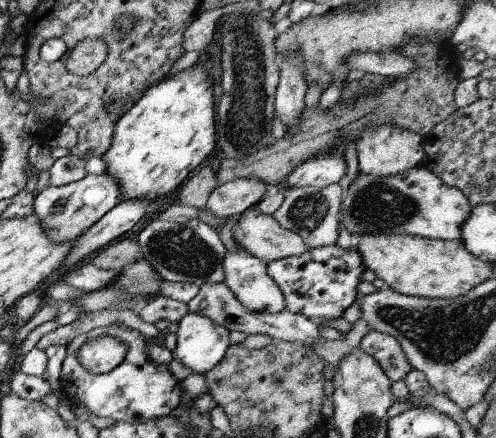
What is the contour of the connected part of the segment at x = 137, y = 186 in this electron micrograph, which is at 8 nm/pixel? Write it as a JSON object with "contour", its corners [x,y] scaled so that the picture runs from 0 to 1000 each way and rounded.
{"contour":[[[391,148],[337,183],[304,196],[230,283],[220,333],[202,356],[218,395],[242,432],[242,461],[288,454],[310,459],[361,427],[377,397],[405,374],[435,329],[425,187],[401,148]]]}

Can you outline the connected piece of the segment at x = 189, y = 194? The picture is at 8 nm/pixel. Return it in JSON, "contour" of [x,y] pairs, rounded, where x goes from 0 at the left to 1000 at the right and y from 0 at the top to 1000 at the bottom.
{"contour":[[[405,379],[381,411],[373,411],[359,434],[365,466],[409,475],[421,443],[433,429],[433,388],[421,379]]]}

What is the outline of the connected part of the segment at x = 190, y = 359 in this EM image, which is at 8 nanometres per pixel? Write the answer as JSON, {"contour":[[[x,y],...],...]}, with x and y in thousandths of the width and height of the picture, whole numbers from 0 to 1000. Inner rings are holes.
{"contour":[[[379,712],[359,731],[355,747],[349,817],[389,849],[417,852],[464,788],[462,756],[415,721]]]}

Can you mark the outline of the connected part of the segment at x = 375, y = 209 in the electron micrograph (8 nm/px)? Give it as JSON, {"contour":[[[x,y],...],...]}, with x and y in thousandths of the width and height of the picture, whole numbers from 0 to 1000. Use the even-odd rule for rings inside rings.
{"contour":[[[845,377],[770,404],[724,393],[692,434],[683,498],[685,516],[714,546],[764,532],[925,550],[927,516],[948,473],[929,432],[893,420],[873,390]]]}

